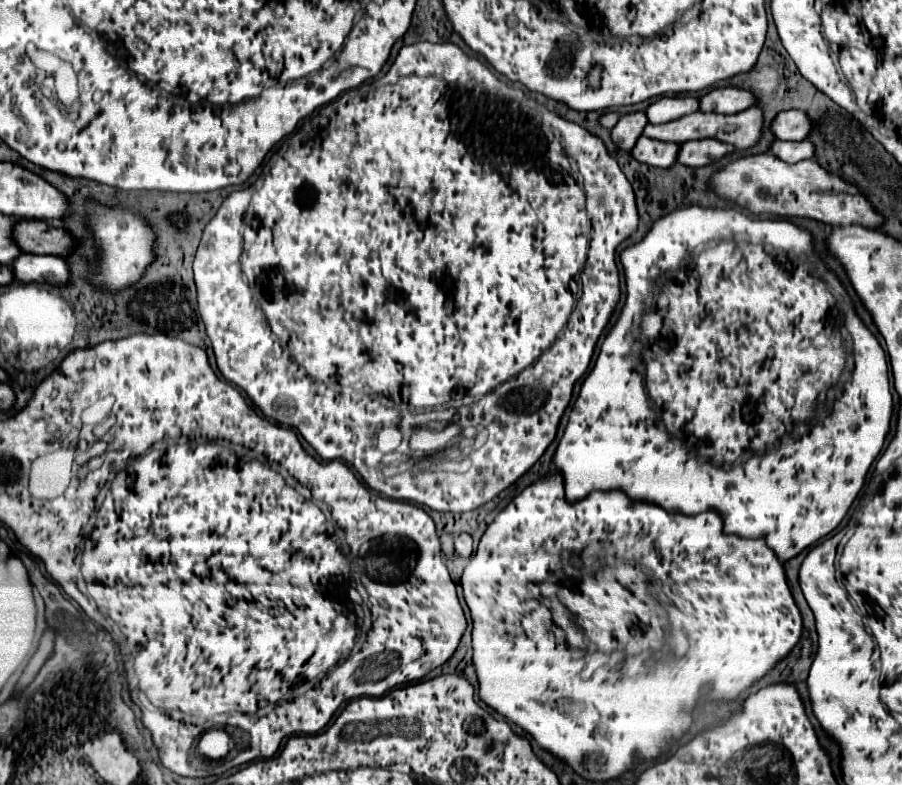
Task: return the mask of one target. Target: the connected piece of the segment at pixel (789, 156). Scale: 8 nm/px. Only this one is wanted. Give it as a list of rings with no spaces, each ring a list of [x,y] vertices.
[[[774,140],[772,146],[770,146],[770,152],[784,162],[798,162],[798,160],[804,160],[804,158],[812,158],[814,156],[814,146],[806,140],[802,140],[802,142]]]

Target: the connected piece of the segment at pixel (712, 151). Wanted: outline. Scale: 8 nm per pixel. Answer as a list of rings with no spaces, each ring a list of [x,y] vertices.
[[[690,140],[680,144],[678,162],[684,166],[706,166],[710,162],[720,160],[732,150],[732,146],[718,140]]]

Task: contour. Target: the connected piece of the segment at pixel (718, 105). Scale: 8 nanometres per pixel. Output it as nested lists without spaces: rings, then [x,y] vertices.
[[[714,88],[700,98],[702,112],[720,112],[720,114],[736,114],[754,104],[754,96],[740,88]]]

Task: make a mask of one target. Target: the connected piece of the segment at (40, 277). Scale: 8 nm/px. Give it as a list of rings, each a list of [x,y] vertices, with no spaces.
[[[20,254],[10,270],[16,282],[50,282],[56,286],[68,282],[68,266],[58,256]]]

